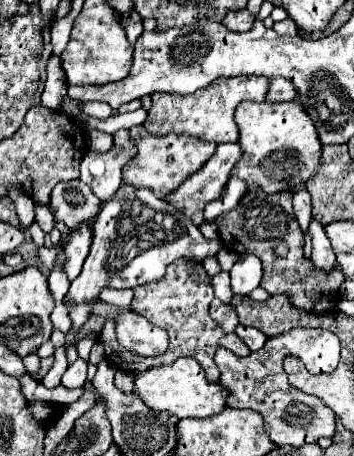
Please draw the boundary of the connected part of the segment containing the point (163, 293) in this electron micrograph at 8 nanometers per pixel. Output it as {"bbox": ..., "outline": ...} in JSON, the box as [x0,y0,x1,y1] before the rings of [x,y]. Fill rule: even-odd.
{"bbox":[99,257,251,383],"outline":[[[181,257],[167,267],[167,273],[161,281],[149,283],[149,285],[139,285],[133,291],[135,291],[135,297],[131,303],[131,311],[135,311],[137,315],[143,315],[147,321],[165,329],[169,333],[169,349],[159,357],[135,357],[117,343],[115,319],[107,319],[103,329],[101,329],[99,341],[105,347],[105,359],[109,363],[113,363],[113,367],[137,373],[137,371],[145,371],[145,369],[155,367],[155,365],[173,363],[179,357],[195,357],[197,363],[203,367],[207,379],[211,383],[217,383],[219,371],[213,363],[213,353],[219,345],[227,347],[229,351],[233,351],[235,355],[241,355],[241,357],[251,353],[249,347],[237,335],[223,333],[221,327],[217,327],[217,323],[213,323],[213,319],[209,317],[209,303],[213,301],[213,283],[211,283],[211,277],[205,273],[201,263],[195,263],[191,259]],[[131,357],[135,357],[135,359],[131,359]]]}

